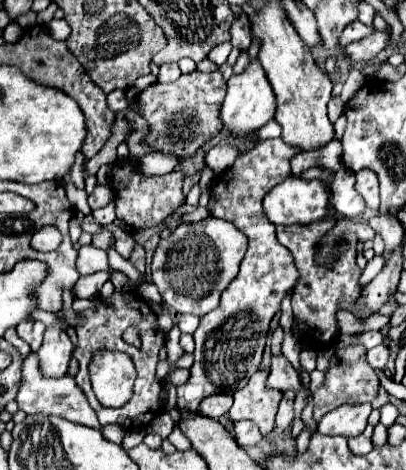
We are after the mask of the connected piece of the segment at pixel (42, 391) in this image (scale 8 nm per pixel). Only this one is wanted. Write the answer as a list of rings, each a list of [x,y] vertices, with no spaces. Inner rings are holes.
[[[30,353],[28,359],[24,359],[24,371],[22,371],[22,385],[16,397],[18,407],[26,413],[26,415],[58,415],[64,417],[72,423],[80,423],[86,427],[94,427],[98,429],[100,423],[96,419],[96,413],[92,411],[92,407],[88,405],[86,397],[82,395],[82,389],[78,389],[78,385],[74,383],[74,377],[66,375],[62,379],[46,379],[42,377],[42,373],[38,371],[38,359],[36,353]]]

